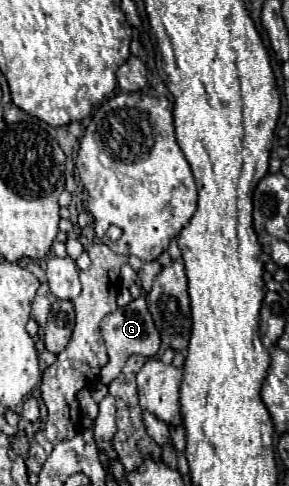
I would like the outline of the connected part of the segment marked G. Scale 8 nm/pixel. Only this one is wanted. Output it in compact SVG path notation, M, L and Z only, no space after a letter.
M144 296L132 300L128 306L124 308L118 308L116 312L108 314L102 324L100 324L100 330L102 330L102 338L106 342L106 348L108 348L108 364L100 370L100 382L102 384L110 384L114 378L118 378L124 362L128 360L128 356L132 354L140 354L140 356L156 356L158 348L160 348L160 334L154 326L154 320L152 320L152 314L146 306L146 300Z

